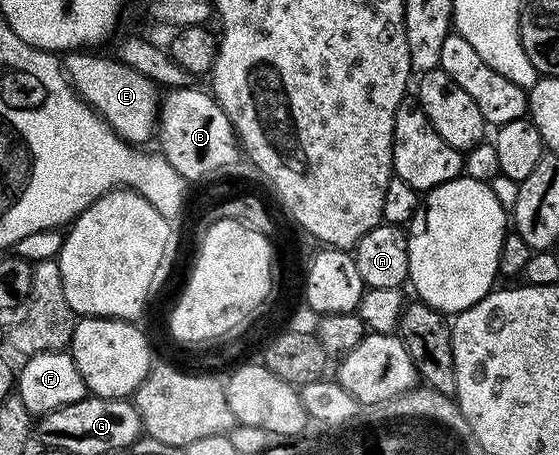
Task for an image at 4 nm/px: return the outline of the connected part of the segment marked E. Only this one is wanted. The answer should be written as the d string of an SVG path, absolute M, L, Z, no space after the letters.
M83 49L67 54L64 70L71 87L85 99L105 122L121 135L122 140L131 145L146 145L155 138L160 114L160 88L144 73L136 73L132 65L124 65L109 54L91 53Z

